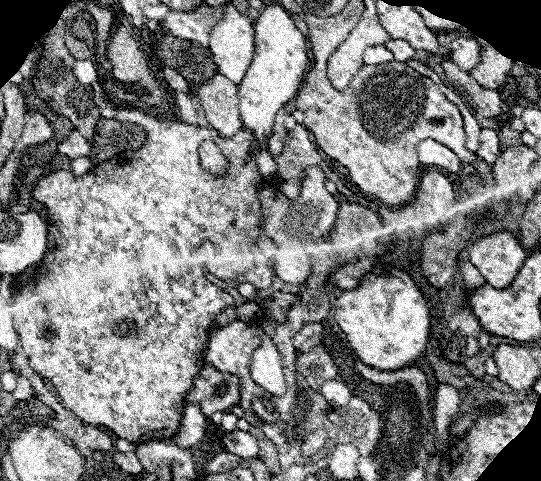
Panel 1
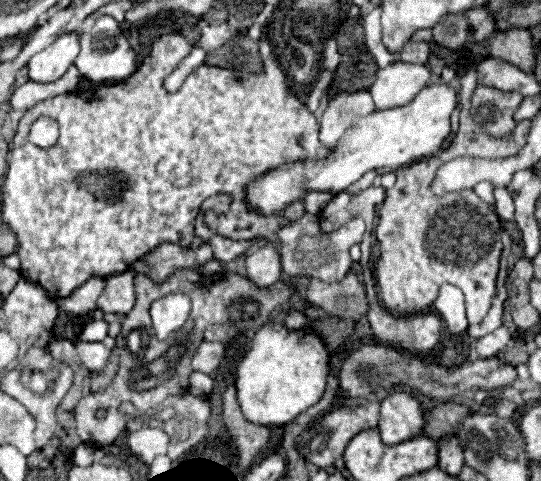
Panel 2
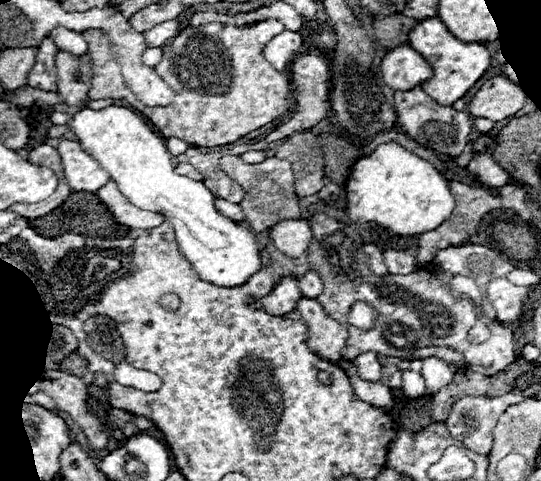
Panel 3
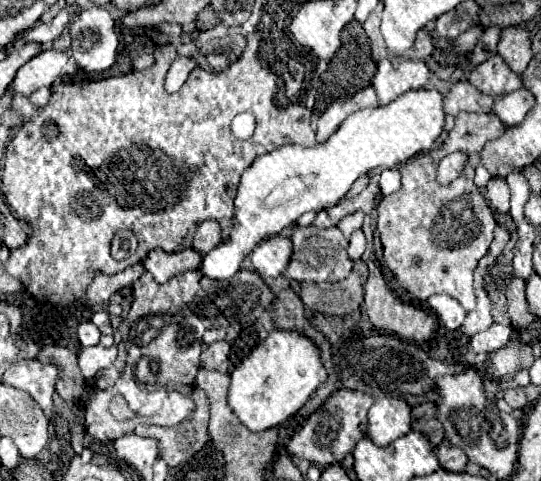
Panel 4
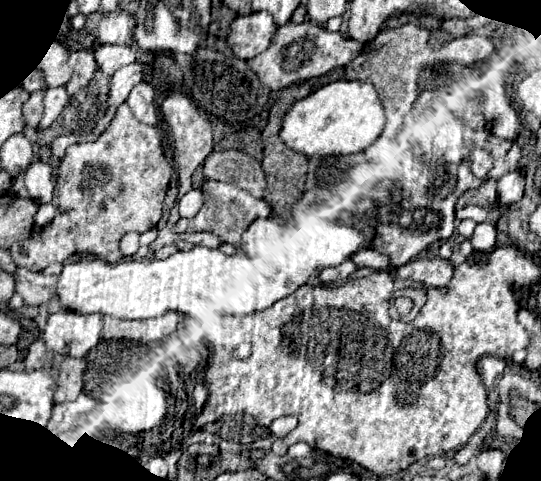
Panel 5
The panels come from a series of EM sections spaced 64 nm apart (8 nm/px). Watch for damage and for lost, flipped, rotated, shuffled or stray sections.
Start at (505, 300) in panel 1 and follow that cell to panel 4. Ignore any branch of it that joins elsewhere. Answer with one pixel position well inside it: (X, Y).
(385, 472)

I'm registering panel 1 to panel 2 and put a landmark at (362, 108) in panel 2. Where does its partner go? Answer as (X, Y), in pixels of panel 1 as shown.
(226, 86)

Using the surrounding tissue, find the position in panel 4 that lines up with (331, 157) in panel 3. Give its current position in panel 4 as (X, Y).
(332, 323)

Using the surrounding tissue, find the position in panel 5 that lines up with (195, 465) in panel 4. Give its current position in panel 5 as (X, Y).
(439, 85)

